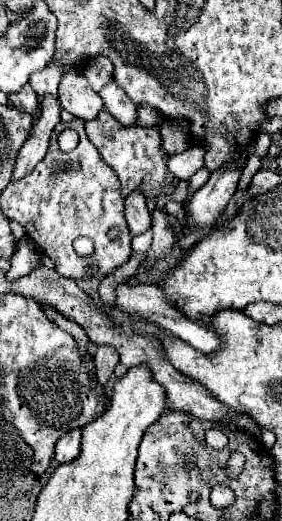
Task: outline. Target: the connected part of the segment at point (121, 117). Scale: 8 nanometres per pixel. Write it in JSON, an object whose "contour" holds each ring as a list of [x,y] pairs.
{"contour":[[[115,80],[107,82],[103,88],[101,88],[101,98],[105,102],[105,108],[107,112],[117,120],[121,122],[123,126],[133,126],[137,122],[137,106],[131,102],[131,98],[125,94],[125,90],[121,90]]]}

